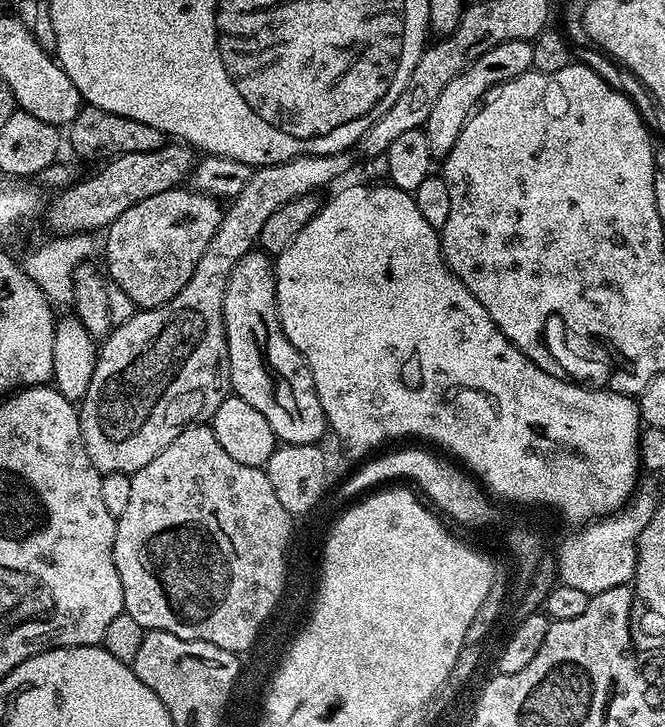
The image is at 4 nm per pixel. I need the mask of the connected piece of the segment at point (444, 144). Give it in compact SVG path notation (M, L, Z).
M530 40L502 42L498 46L486 50L486 54L474 58L474 62L470 62L470 66L466 66L466 70L462 70L462 74L450 78L450 83L442 89L442 94L438 94L438 98L434 98L434 102L430 106L430 118L426 118L423 127L426 142L430 145L430 154L434 158L443 158L450 154L454 142L458 142L458 134L462 134L462 126L466 126L466 122L483 101L484 95L495 84L510 82L532 68L531 59L534 55L532 43L533 41Z

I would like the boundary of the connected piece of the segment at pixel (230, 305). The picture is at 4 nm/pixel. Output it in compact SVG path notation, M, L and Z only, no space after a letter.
M263 250L247 252L230 270L224 295L224 329L228 343L228 369L230 370L231 391L242 397L274 430L277 441L285 444L320 444L325 432L329 431L328 420L324 417L322 402L318 402L318 390L314 386L314 374L302 358L302 354L286 338L280 325L276 309L276 270L274 260Z

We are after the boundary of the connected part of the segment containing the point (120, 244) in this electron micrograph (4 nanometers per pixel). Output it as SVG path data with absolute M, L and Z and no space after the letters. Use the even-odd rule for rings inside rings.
M188 186L162 190L162 194L134 202L106 229L103 267L107 279L122 289L137 309L157 308L170 302L190 282L190 274L194 274L198 258L206 254L206 246L223 216L224 208L217 197Z

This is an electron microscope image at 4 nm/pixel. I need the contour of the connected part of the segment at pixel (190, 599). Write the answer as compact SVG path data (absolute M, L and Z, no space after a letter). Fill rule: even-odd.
M197 422L184 428L158 458L153 458L142 466L142 470L131 473L130 499L126 502L126 511L116 517L116 533L114 534L114 566L118 566L118 578L122 578L122 598L124 611L138 622L145 630L153 632L169 632L178 638L187 640L201 640L210 642L214 646L222 646L222 650L230 650L237 654L244 654L256 644L255 634L258 627L268 623L270 617L277 611L277 605L283 594L283 550L288 536L288 523L294 517L287 512L274 495L270 487L270 478L263 468L242 466L226 454L226 450L214 438L214 430L204 422Z

